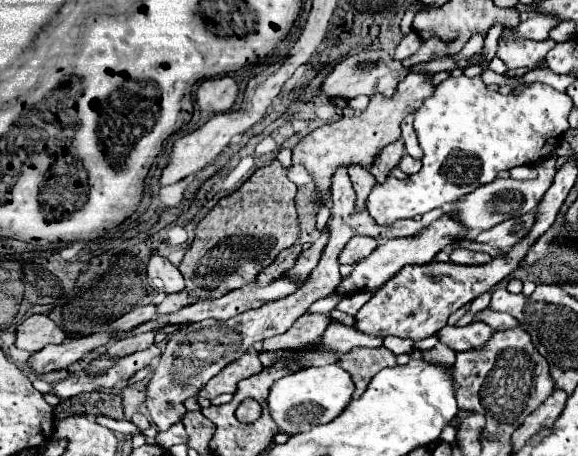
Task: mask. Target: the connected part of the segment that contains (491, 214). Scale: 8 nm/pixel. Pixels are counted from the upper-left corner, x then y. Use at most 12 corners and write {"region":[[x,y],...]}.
{"region":[[557,155],[533,181],[495,179],[455,201],[471,235],[531,213],[557,173]]}

